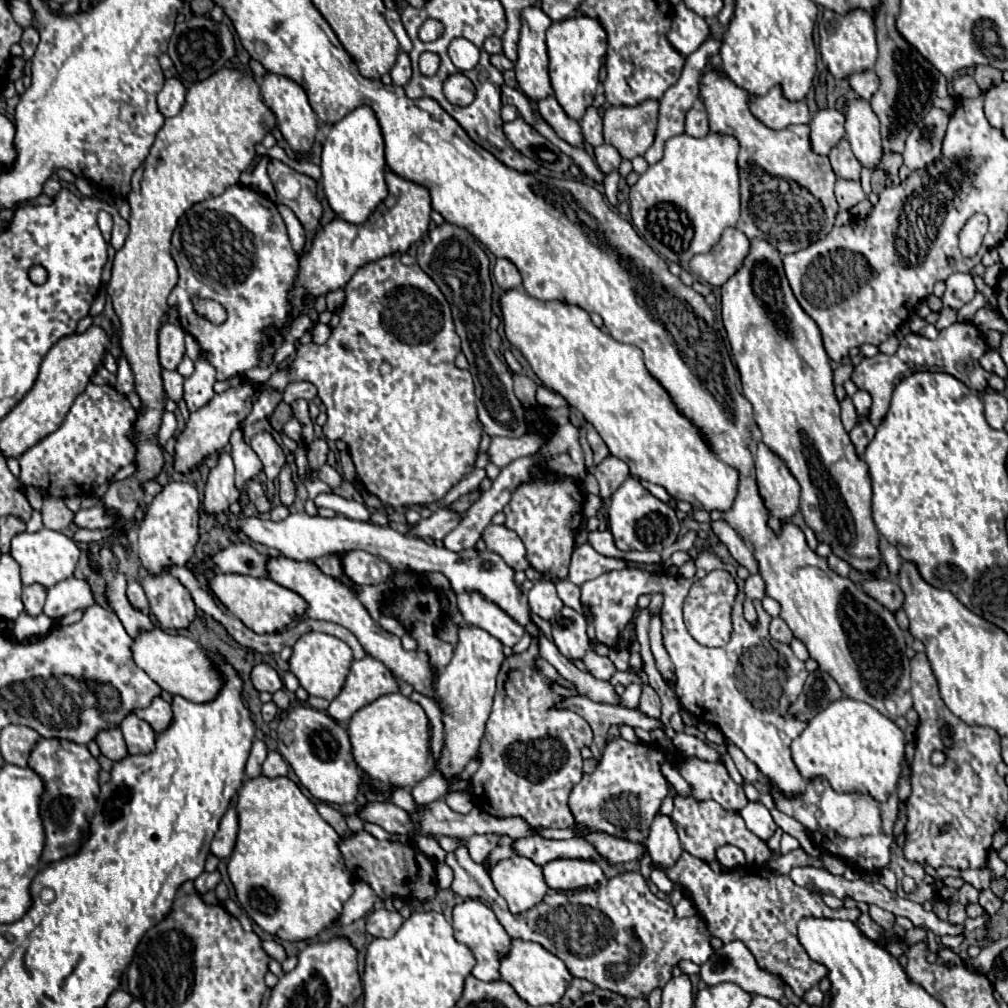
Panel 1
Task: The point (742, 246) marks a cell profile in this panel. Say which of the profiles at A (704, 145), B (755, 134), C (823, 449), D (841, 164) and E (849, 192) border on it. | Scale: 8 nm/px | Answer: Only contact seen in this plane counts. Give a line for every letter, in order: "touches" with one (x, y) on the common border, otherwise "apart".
A: touches (713, 246)
B: touches (742, 232)
C: touches (740, 264)
D: apart
E: apart

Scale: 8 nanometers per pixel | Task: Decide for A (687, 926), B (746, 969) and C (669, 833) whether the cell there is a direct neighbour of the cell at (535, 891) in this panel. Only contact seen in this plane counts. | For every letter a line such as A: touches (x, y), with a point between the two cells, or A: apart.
A: touches (506, 901)
B: apart
C: apart

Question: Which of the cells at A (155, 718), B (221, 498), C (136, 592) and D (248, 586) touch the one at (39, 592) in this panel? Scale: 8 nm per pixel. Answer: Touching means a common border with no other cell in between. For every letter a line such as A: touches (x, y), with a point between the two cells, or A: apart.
A: apart
B: apart
C: apart
D: apart

